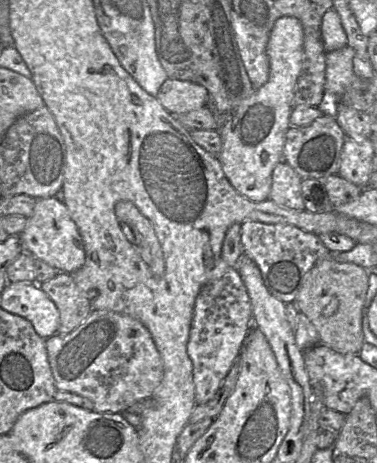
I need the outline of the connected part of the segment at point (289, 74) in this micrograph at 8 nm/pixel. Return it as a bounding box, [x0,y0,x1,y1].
[217,16,304,202]

